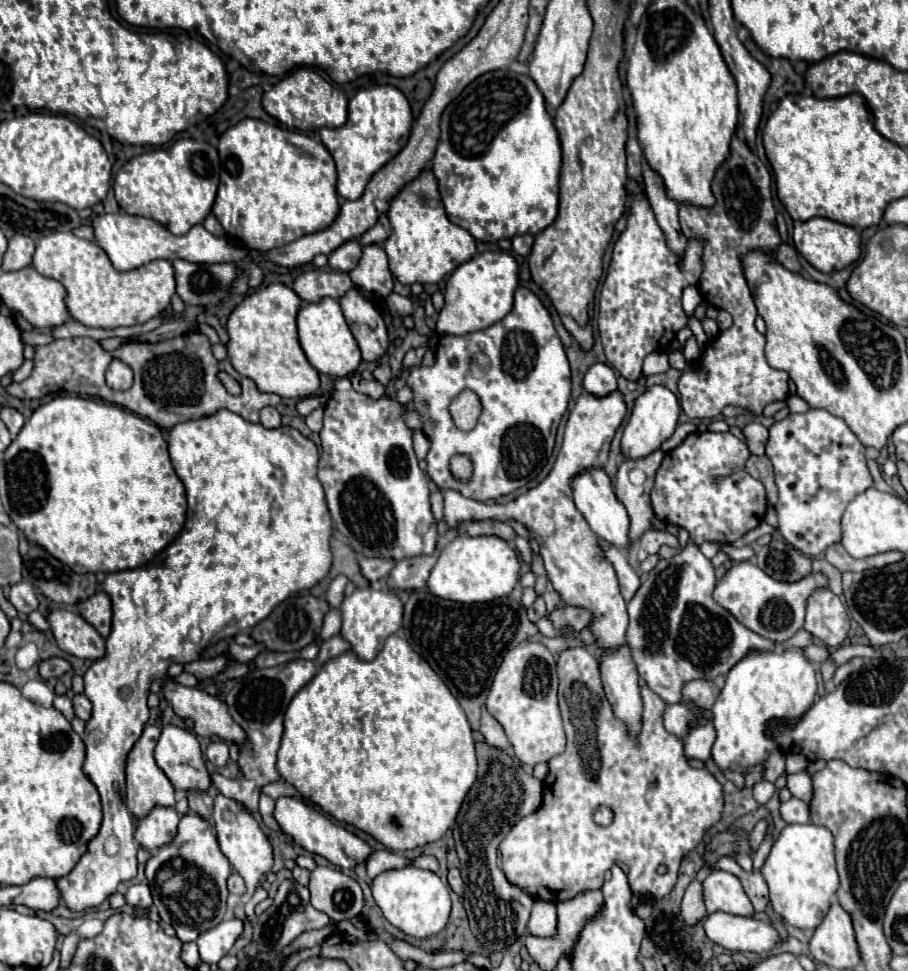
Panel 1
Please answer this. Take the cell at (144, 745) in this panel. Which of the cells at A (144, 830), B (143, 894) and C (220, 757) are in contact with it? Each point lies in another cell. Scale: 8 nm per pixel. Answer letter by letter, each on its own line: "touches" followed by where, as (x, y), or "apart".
A: touches (152, 807)
B: apart
C: apart

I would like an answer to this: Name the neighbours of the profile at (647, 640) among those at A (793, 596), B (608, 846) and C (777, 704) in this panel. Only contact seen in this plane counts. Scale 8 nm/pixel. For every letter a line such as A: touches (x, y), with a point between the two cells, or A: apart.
A: touches (737, 619)
B: touches (655, 693)
C: touches (744, 655)

